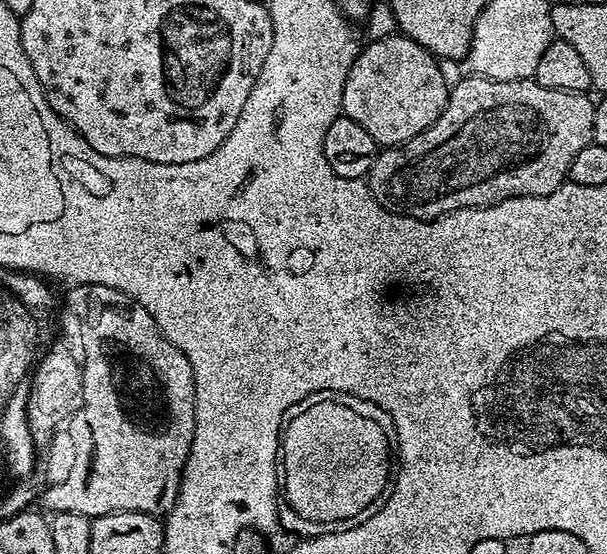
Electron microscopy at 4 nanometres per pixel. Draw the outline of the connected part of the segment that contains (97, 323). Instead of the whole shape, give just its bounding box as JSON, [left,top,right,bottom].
[43,284,195,517]

